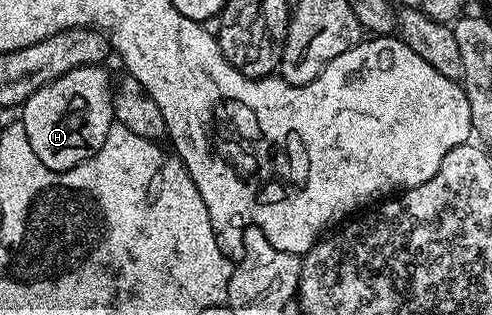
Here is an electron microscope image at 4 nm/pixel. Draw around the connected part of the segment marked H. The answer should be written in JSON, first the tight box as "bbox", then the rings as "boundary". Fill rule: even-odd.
{"bbox":[20,65,115,172],"boundary":[[[105,65],[81,66],[72,68],[64,76],[52,80],[44,88],[40,88],[20,107],[20,121],[22,127],[28,132],[28,144],[30,150],[36,152],[40,164],[55,172],[69,172],[77,163],[88,160],[101,148],[108,136],[111,126],[115,125],[114,120],[114,95],[112,89],[112,78],[106,71]]]}

